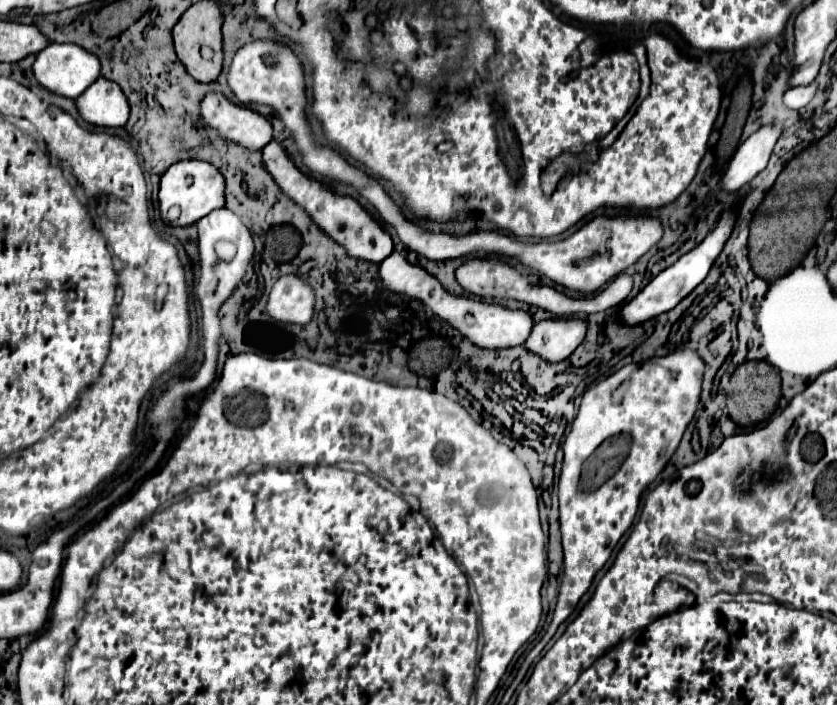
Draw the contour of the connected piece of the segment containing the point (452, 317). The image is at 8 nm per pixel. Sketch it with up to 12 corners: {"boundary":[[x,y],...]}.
{"boundary":[[399,252],[379,264],[383,288],[421,300],[479,348],[521,346],[533,318],[451,296]]}

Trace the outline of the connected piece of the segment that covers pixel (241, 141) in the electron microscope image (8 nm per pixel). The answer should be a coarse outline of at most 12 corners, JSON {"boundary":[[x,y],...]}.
{"boundary":[[211,92],[201,118],[223,140],[249,150],[271,142],[261,114]]}

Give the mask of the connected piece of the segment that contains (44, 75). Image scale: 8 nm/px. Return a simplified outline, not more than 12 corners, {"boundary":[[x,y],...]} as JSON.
{"boundary":[[49,44],[33,74],[73,100],[99,78],[99,60],[77,44]]}

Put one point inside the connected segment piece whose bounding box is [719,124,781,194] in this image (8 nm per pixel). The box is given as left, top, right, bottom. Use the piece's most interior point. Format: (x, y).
(752, 156)

